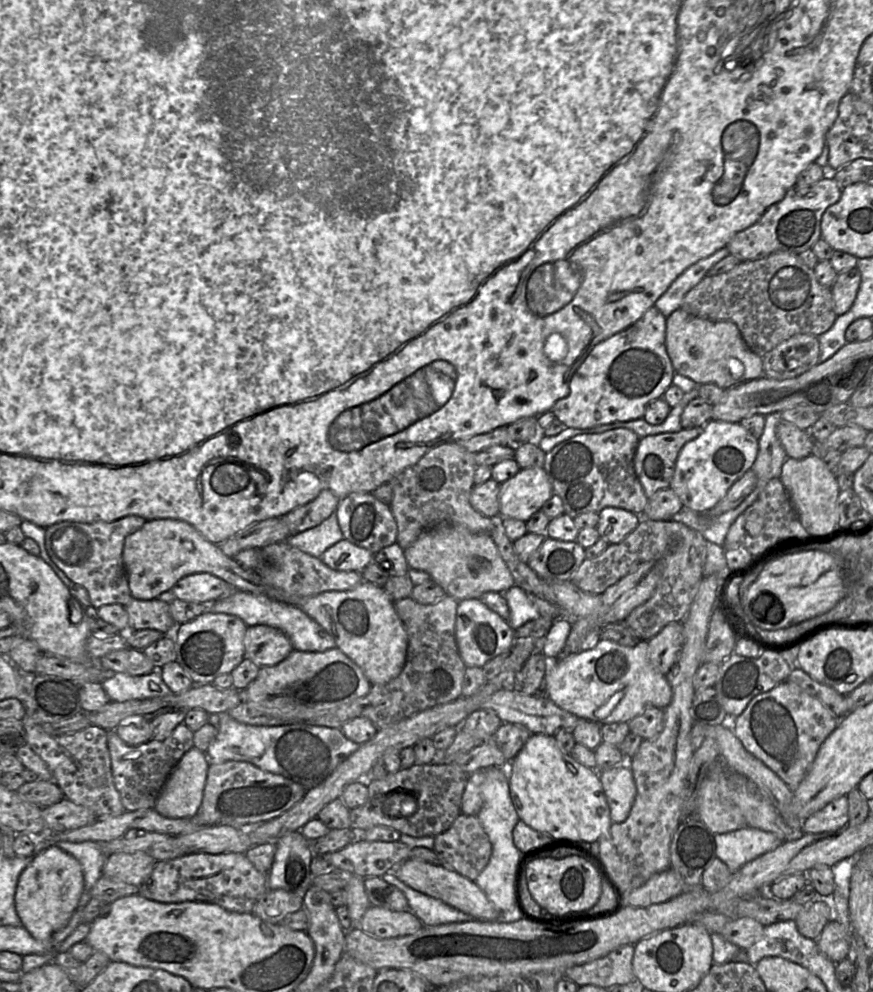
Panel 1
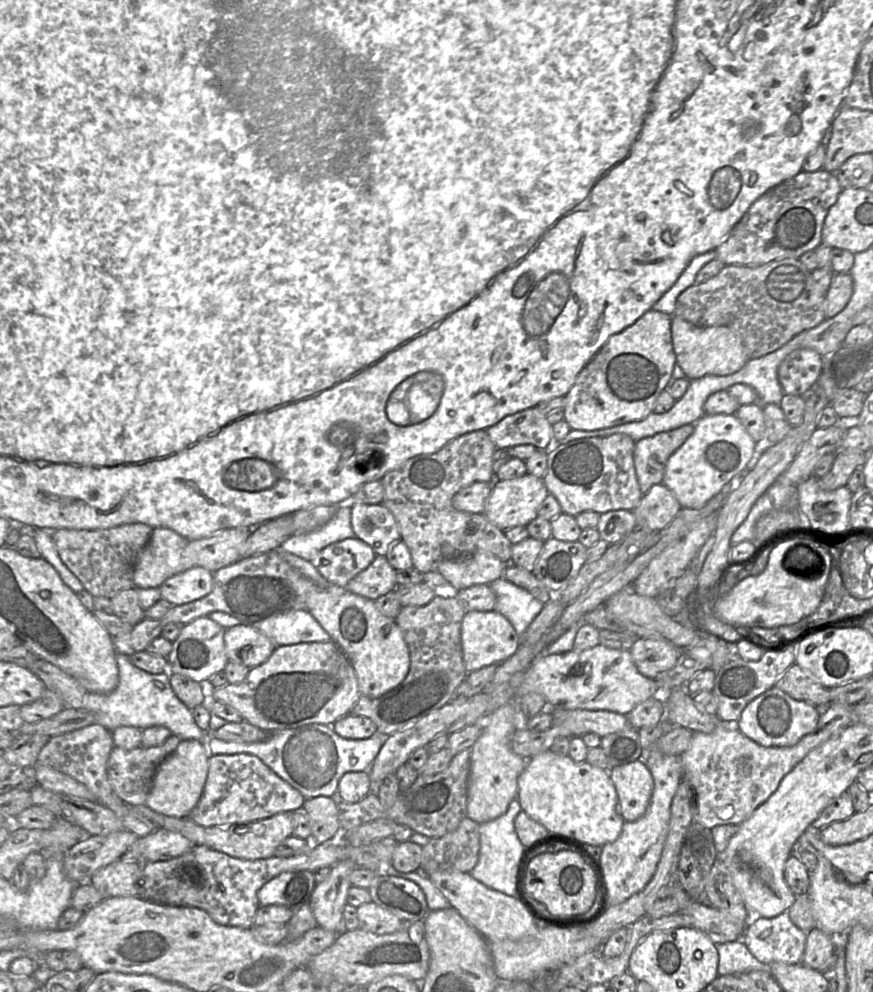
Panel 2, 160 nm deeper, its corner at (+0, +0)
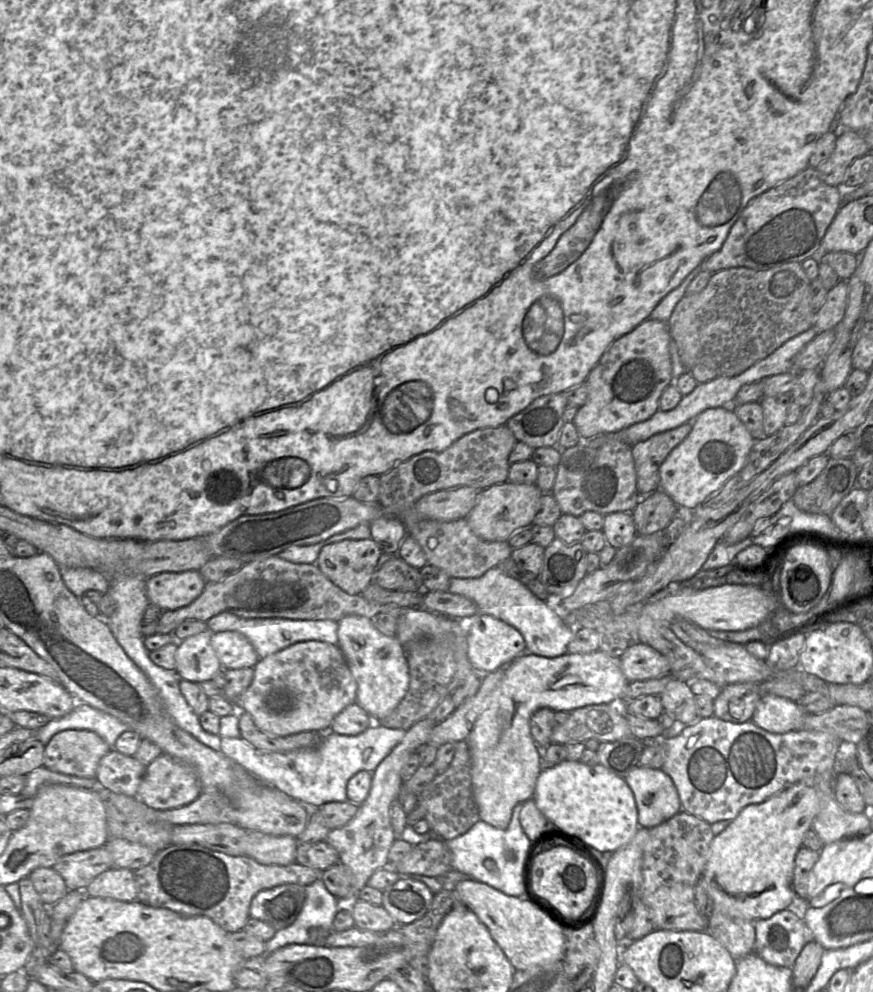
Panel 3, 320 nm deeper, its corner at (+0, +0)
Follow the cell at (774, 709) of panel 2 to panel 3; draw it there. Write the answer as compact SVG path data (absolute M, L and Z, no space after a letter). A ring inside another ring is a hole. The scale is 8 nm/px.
M766 694L761 697L751 720L764 730L783 734L803 729L806 716L797 702Z

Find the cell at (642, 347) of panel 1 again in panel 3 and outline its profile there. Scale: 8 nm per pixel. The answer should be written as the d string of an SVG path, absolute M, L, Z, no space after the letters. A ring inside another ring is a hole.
M648 318L606 349L584 383L588 397L578 408L573 423L582 440L617 432L650 418L659 410L664 389L673 383L668 323Z

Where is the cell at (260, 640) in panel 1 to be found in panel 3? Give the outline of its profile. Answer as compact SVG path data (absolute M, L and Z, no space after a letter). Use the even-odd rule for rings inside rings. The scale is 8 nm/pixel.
M218 632L211 634L210 640L224 670L252 668L260 660L251 642L240 632Z

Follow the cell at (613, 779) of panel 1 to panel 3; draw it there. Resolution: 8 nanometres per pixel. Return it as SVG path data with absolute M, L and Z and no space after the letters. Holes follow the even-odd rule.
M637 765L624 779L635 798L639 827L656 827L682 810L678 790L662 769Z

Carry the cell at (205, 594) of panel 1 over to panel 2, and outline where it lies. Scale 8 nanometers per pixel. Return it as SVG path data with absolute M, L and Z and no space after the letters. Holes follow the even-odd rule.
M194 566L168 578L159 589L162 599L178 606L207 596L213 589L213 583L211 571Z

